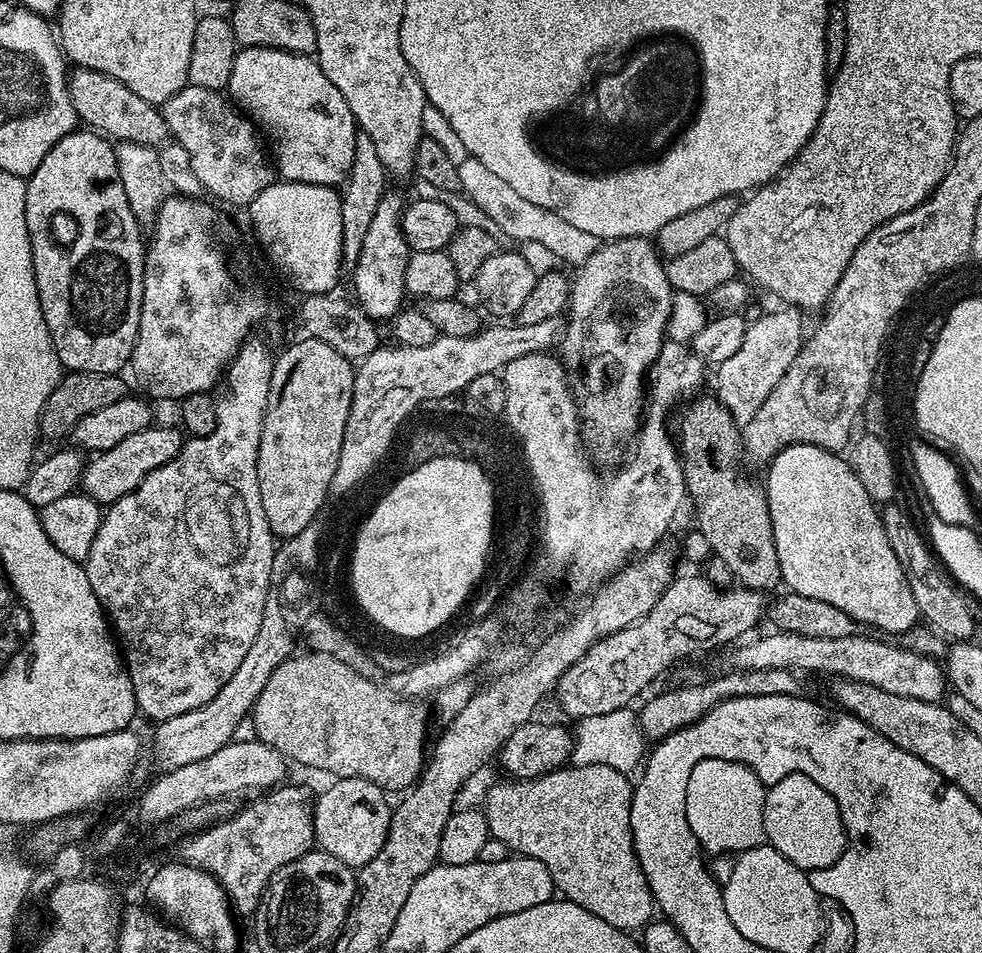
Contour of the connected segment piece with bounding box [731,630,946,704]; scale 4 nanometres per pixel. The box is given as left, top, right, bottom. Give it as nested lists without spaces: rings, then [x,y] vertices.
[[[772,630],[769,633],[769,636],[760,636],[757,640],[749,639],[744,642],[749,644],[741,643],[732,656],[731,667],[746,670],[790,668],[801,673],[825,672],[828,678],[870,682],[870,686],[878,686],[878,690],[886,690],[890,694],[902,694],[906,698],[918,698],[922,702],[935,704],[945,699],[946,672],[941,661],[911,652],[909,648],[899,643],[887,644],[884,641],[887,639],[871,640],[863,634],[850,638],[806,638],[779,630]]]

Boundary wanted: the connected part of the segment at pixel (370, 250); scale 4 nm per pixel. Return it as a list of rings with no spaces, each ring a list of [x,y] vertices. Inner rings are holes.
[[[392,190],[385,191],[384,197],[378,202],[378,210],[374,210],[374,218],[366,229],[358,262],[351,269],[352,288],[356,291],[355,303],[360,305],[371,320],[377,322],[391,321],[401,311],[405,303],[403,300],[406,300],[404,279],[410,249],[400,229],[400,214],[404,211],[404,206],[405,201],[399,200]]]

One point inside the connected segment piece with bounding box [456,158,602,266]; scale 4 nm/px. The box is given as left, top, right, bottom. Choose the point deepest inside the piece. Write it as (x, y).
(516, 217)

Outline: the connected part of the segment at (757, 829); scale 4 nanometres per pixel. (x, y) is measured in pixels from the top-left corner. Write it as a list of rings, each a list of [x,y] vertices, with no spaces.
[[[703,759],[690,772],[686,784],[686,820],[701,849],[712,854],[739,854],[765,843],[765,794],[766,786],[746,765],[726,759]]]

